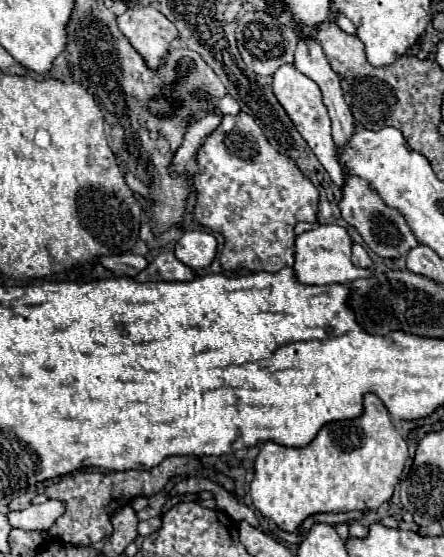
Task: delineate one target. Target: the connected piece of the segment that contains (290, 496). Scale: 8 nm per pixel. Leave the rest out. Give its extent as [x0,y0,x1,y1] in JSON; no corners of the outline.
[250,394,408,532]

